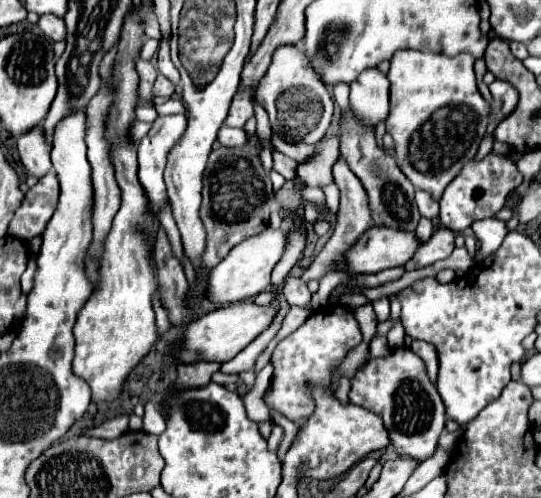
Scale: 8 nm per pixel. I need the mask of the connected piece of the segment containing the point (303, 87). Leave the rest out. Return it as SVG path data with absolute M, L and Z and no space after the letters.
M285 44L273 52L271 66L257 88L257 102L267 110L273 132L287 138L287 142L305 144L317 144L327 134L335 110L331 94L297 44Z

